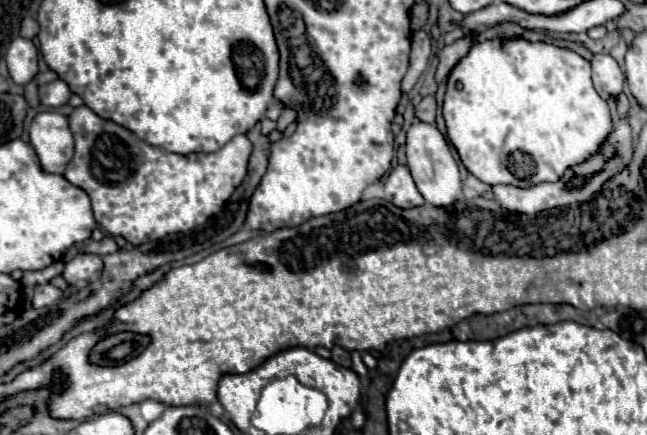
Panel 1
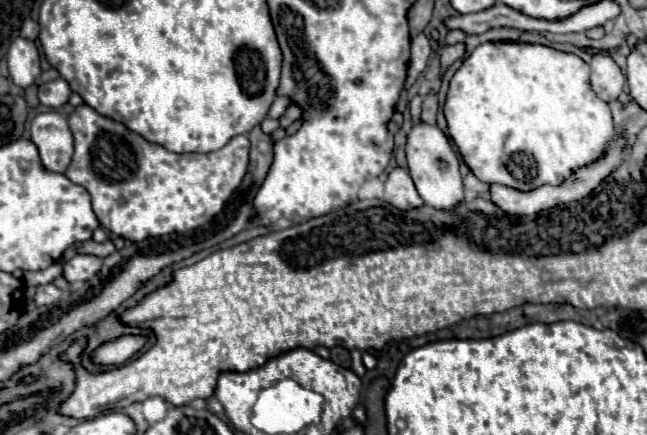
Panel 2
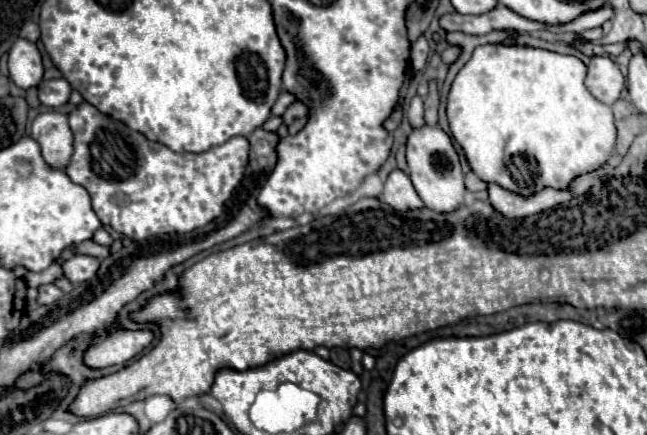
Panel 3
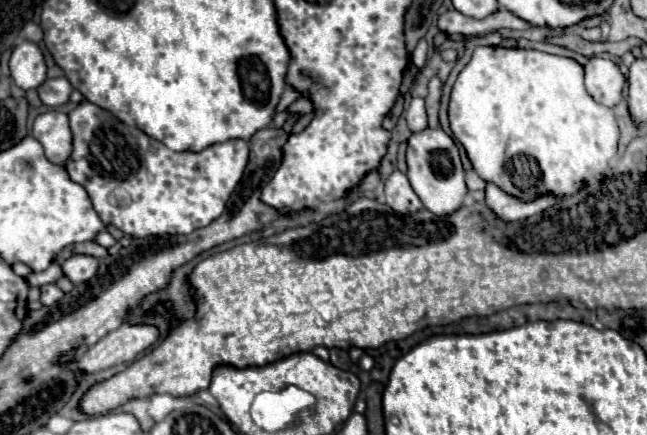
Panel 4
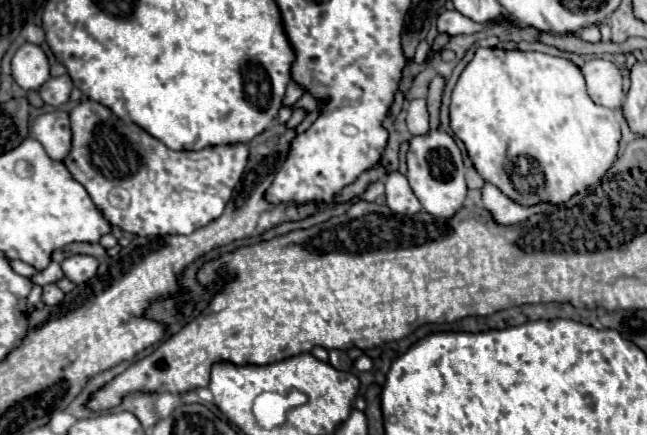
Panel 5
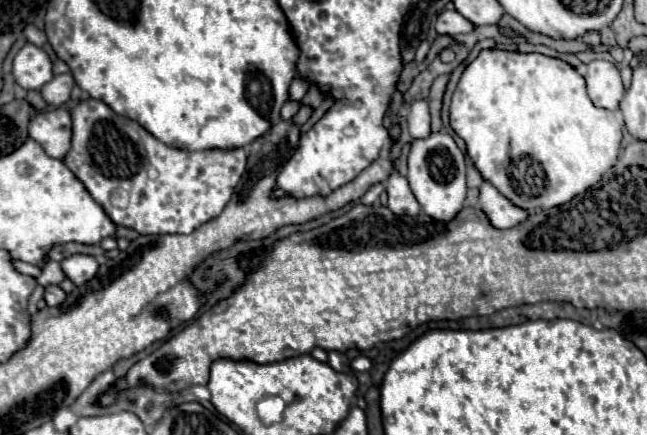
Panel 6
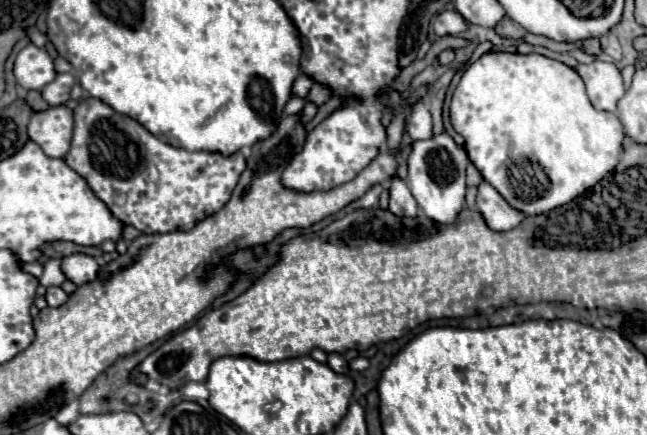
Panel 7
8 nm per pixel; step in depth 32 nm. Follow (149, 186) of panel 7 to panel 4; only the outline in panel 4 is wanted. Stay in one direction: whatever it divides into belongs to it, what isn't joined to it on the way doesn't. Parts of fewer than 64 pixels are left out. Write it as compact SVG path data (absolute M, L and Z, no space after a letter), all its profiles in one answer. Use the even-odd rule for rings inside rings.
M82 100L70 112L70 128L74 136L74 148L66 164L70 178L86 188L96 212L106 224L112 224L134 238L190 234L196 228L208 226L224 212L224 206L240 182L248 162L248 142L244 140L230 140L210 146L202 152L174 152L168 150L162 142L146 136L142 130L126 126L108 110L88 100Z

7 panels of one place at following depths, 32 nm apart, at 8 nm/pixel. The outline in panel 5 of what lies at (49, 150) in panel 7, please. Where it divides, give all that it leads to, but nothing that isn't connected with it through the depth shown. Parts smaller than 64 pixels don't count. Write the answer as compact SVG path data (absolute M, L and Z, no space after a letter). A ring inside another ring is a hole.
M54 110L40 114L30 126L30 136L44 146L46 154L52 160L62 162L70 152L70 140L72 140L68 112Z

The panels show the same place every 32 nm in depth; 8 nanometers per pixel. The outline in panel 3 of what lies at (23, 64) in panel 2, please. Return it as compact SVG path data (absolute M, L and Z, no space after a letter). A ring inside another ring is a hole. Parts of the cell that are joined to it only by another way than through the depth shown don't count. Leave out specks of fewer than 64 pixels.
M18 40L10 48L8 68L10 68L10 78L14 80L16 86L24 90L38 86L44 76L44 64L38 46L28 40Z

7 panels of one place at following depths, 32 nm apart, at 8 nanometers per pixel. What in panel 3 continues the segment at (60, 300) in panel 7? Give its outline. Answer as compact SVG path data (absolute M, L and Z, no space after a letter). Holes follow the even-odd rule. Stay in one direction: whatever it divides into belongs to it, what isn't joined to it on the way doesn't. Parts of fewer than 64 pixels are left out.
M54 284L40 286L38 290L40 290L40 294L38 294L38 304L54 304L56 300L62 298L62 290L56 288Z

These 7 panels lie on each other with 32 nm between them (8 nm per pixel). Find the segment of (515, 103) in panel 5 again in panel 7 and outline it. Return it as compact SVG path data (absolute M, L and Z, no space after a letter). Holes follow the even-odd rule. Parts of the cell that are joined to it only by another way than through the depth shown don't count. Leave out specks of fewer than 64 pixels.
M486 52L478 62L470 64L464 70L464 74L460 78L460 84L456 86L454 96L452 96L450 120L452 120L454 130L464 136L466 154L472 160L472 164L480 170L484 180L490 182L512 208L516 208L518 212L522 212L526 216L538 216L540 212L550 212L552 208L564 206L570 200L574 200L576 196L580 196L584 190L588 190L590 186L598 184L618 164L620 150L622 150L622 140L624 140L624 128L622 128L622 122L618 120L618 116L612 114L612 112L600 112L600 110L596 110L592 106L592 102L586 96L584 80L578 76L578 72L572 70L570 66L562 64L562 62L556 62L556 60L540 56L540 54L524 56L524 54L506 54L506 52Z

